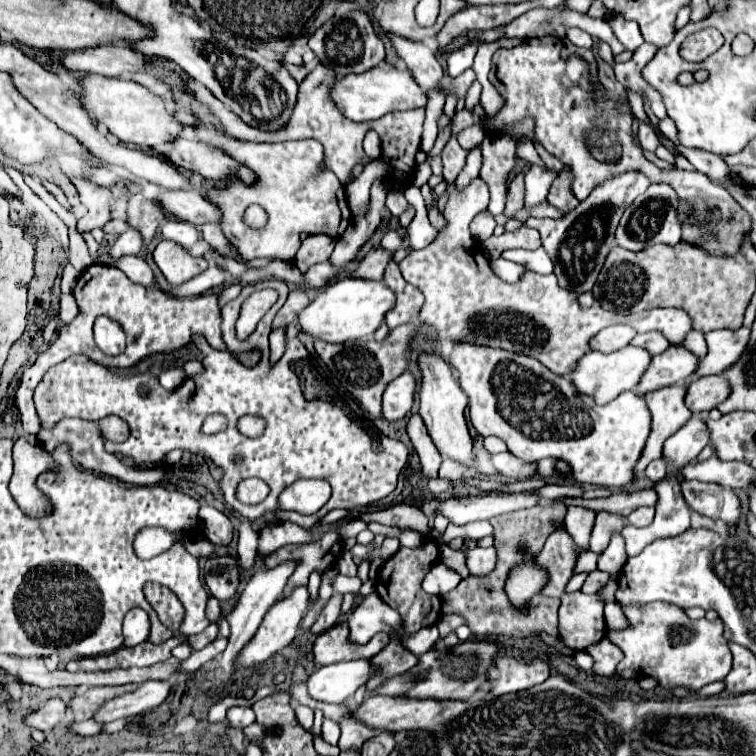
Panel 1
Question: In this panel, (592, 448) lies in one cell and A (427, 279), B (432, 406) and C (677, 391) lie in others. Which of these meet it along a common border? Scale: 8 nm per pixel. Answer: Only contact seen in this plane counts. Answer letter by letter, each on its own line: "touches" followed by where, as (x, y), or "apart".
A: touches (514, 351)
B: touches (460, 385)
C: touches (648, 436)

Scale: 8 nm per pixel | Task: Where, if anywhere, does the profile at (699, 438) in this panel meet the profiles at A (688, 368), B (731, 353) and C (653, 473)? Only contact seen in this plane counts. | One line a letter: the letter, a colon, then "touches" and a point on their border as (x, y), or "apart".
A: apart
B: apart
C: touches (665, 466)

